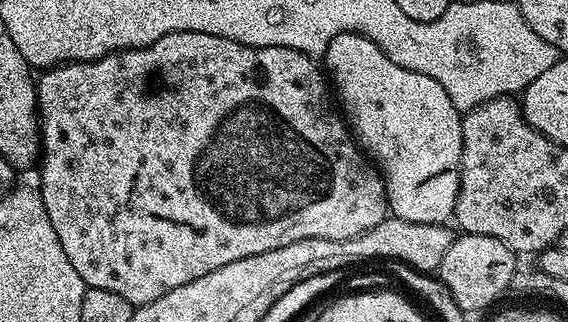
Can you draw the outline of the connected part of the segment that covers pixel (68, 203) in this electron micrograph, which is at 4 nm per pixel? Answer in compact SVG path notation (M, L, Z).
M175 32L158 38L158 42L154 42L148 48L127 48L124 52L112 52L109 56L103 56L97 60L65 62L57 64L55 68L41 71L36 86L36 102L40 113L40 155L38 157L40 184L38 183L38 191L46 206L46 214L50 214L50 226L54 226L54 234L58 234L58 242L62 242L62 250L66 250L66 258L70 258L74 270L78 270L78 274L82 274L82 282L85 286L98 290L110 290L110 294L118 294L118 298L126 298L126 302L130 302L133 306L154 302L158 298L162 298L162 294L170 294L170 290L178 290L178 286L186 286L186 282L194 282L194 278L202 278L222 266L230 266L230 262L238 262L238 258L266 254L266 250L278 250L278 246L290 246L290 242L302 242L302 238L349 240L378 226L389 215L383 179L375 163L365 155L360 145L356 143L347 123L342 119L341 113L330 95L330 84L321 65L313 57L302 54L293 48L283 48L282 46L251 48L245 44L230 42L230 38L218 38L214 34Z

